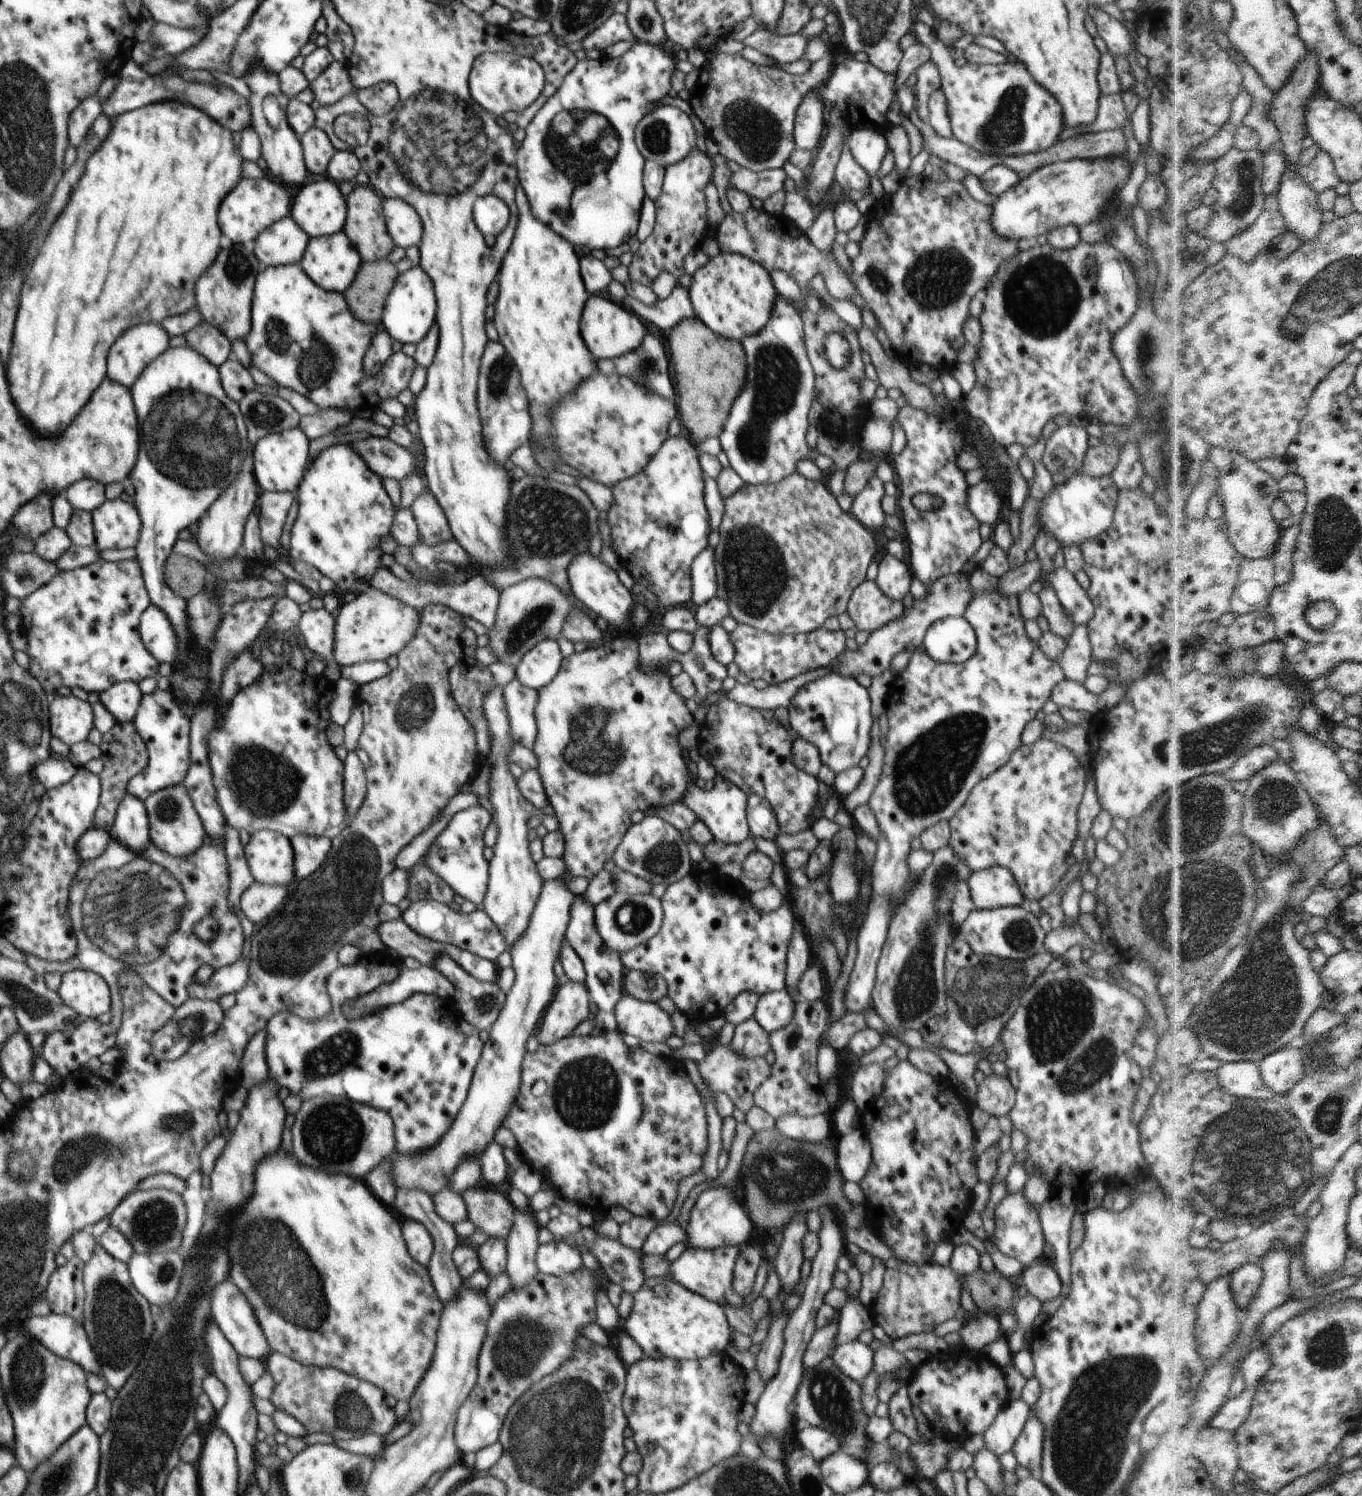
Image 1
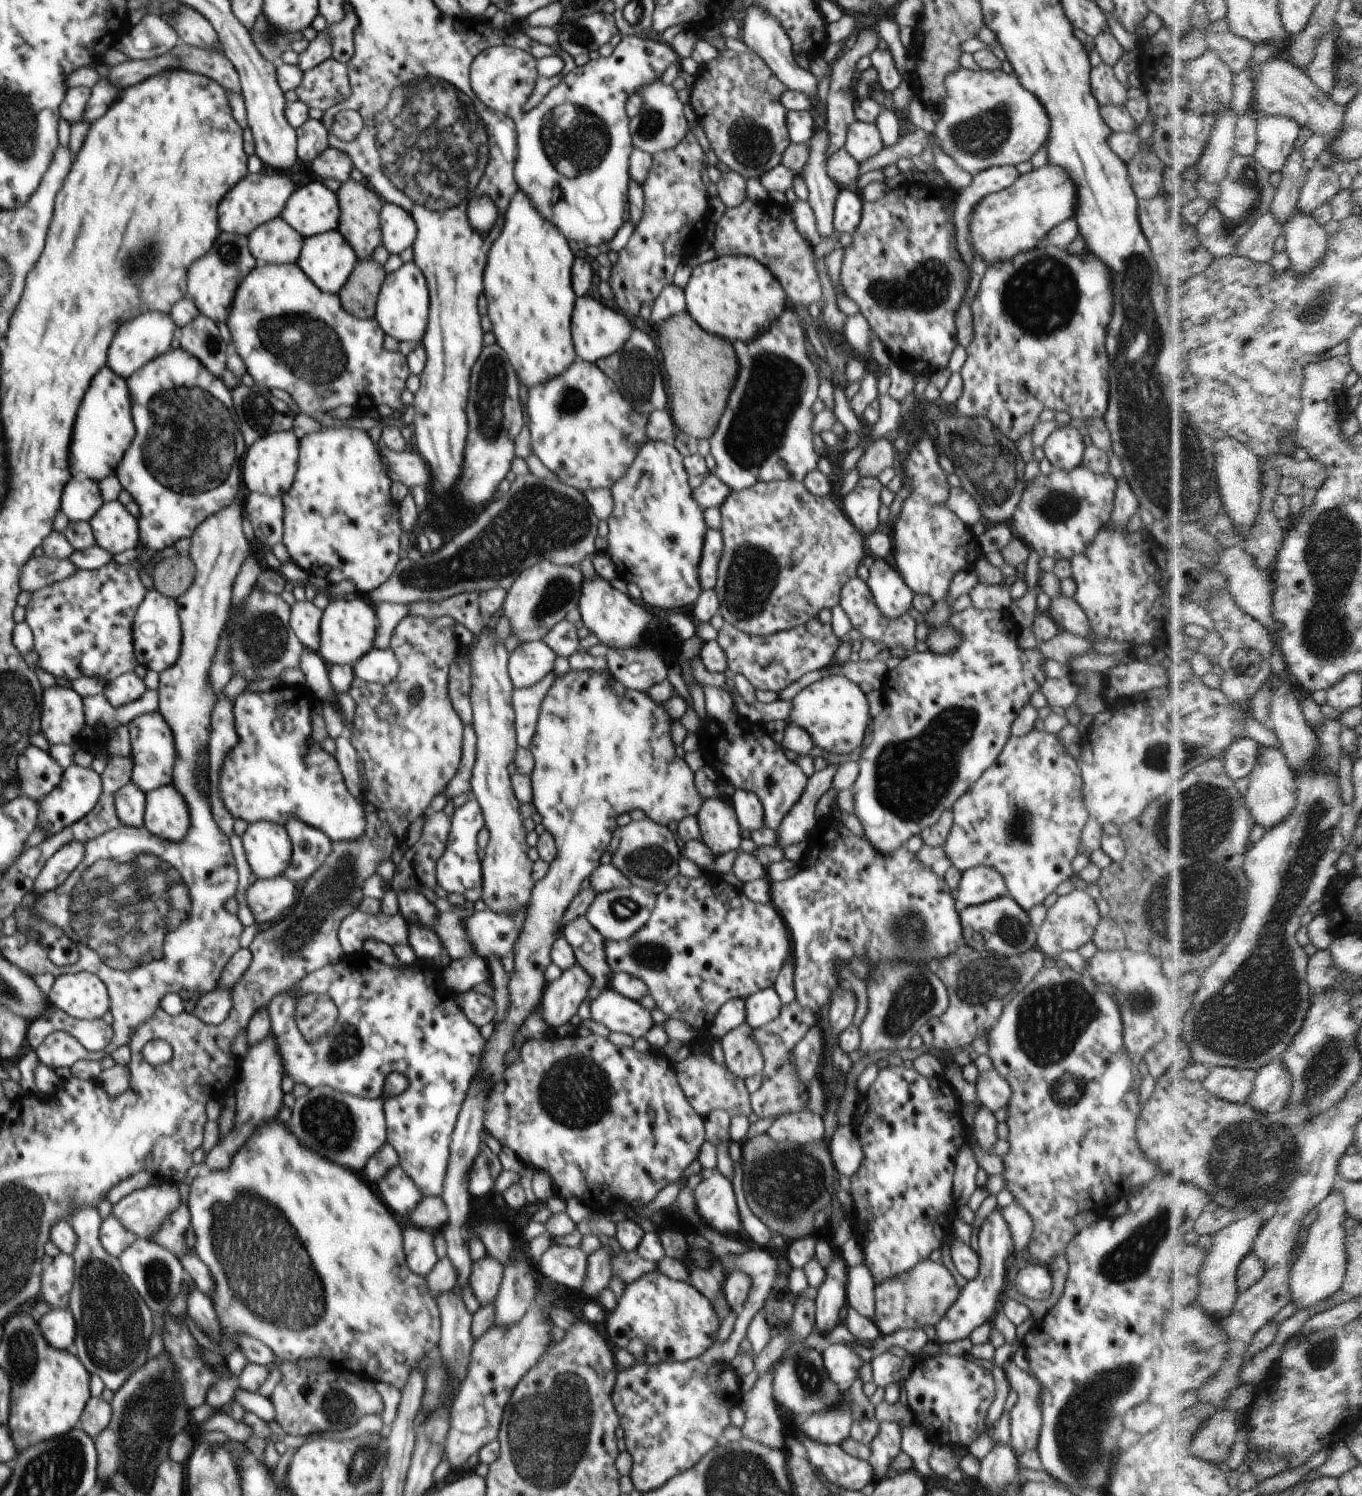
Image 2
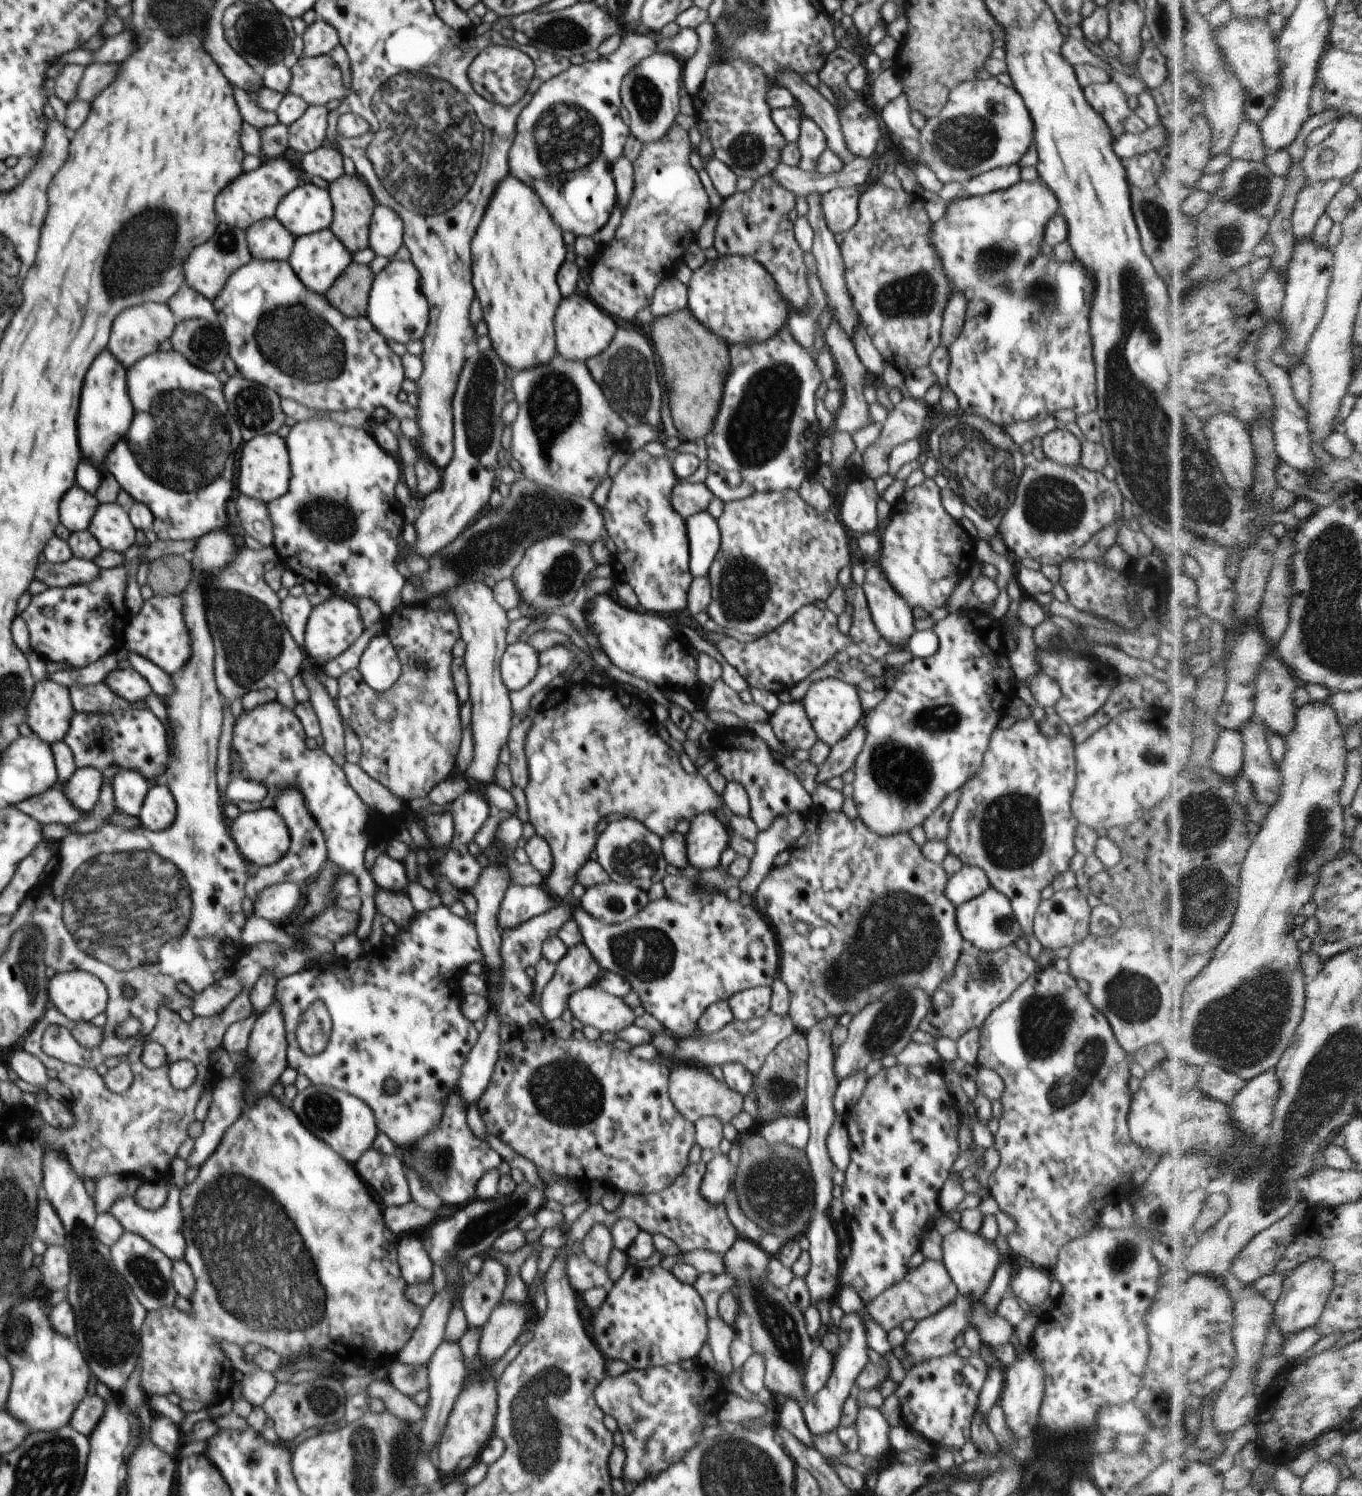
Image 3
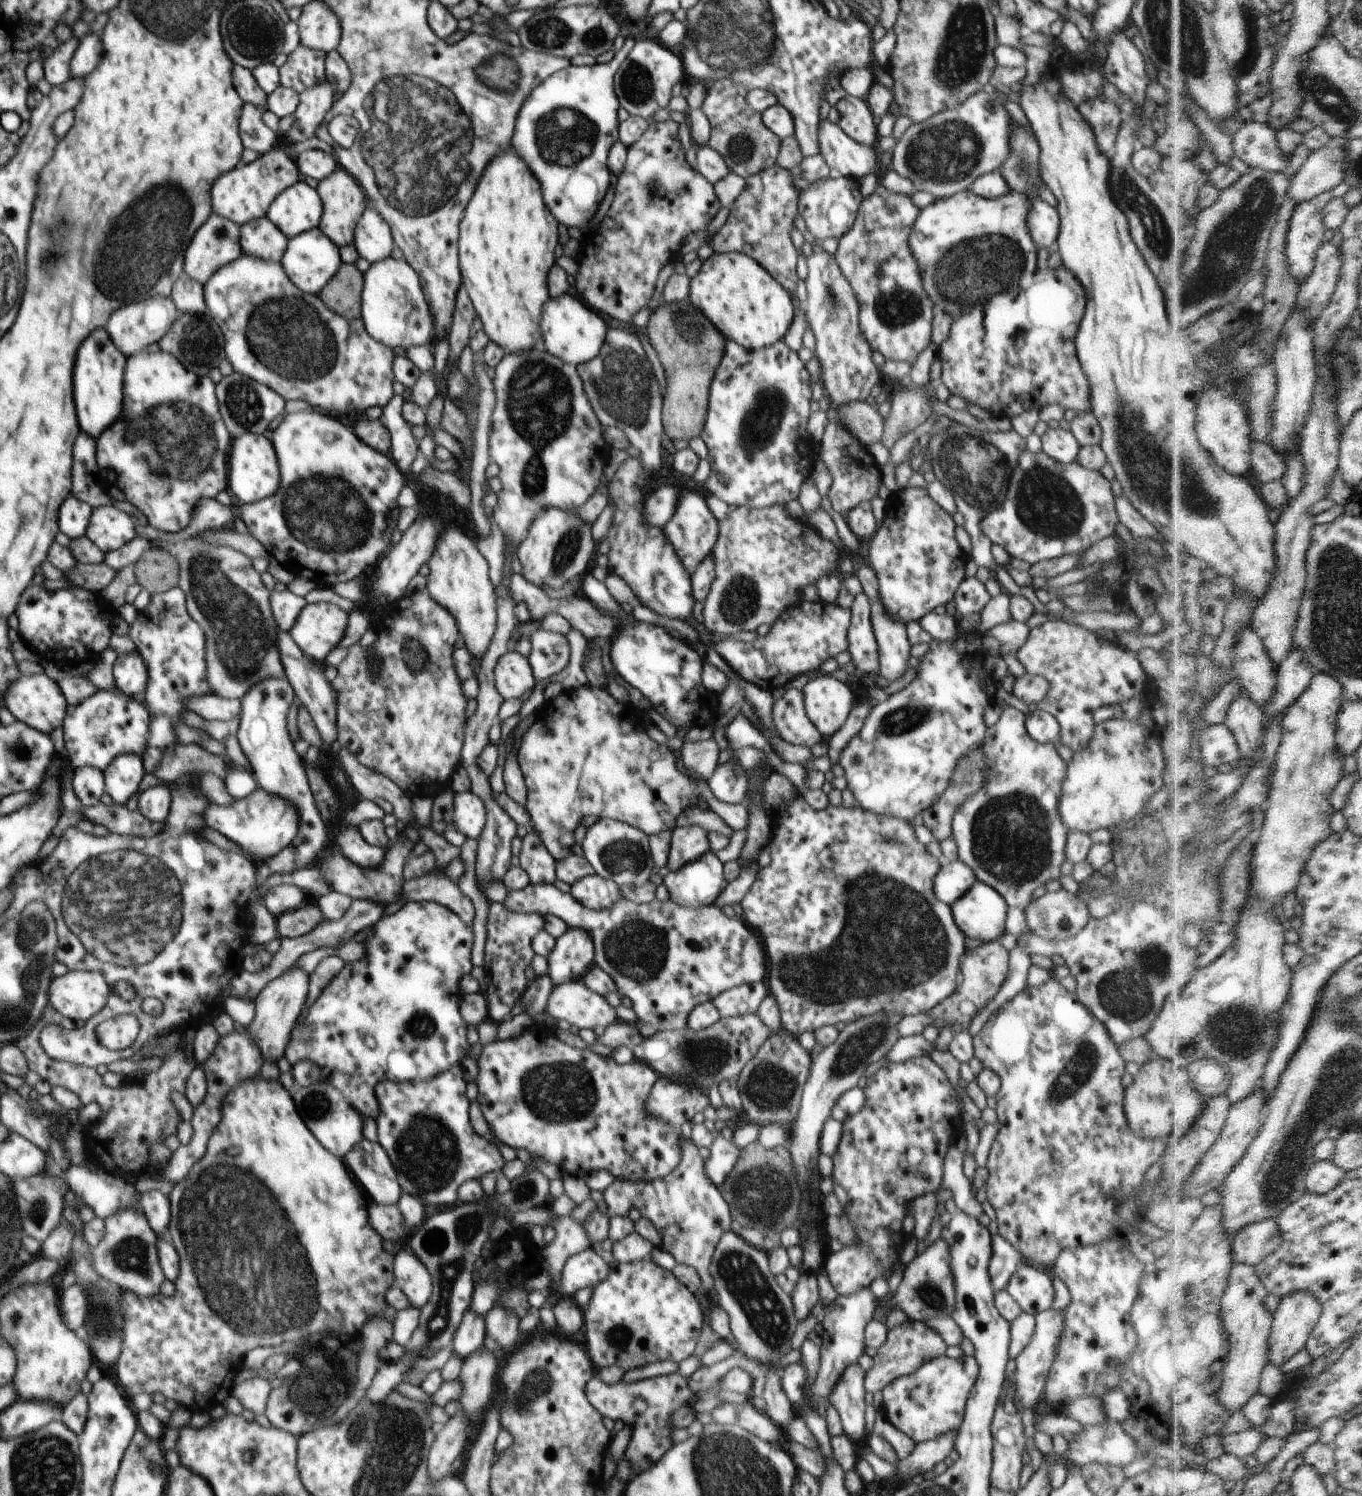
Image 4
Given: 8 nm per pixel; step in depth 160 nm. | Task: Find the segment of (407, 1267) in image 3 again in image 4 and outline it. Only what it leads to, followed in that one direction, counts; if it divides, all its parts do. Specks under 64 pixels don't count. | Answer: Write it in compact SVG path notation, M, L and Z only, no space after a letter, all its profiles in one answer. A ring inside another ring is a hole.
M398 1248L394 1252L394 1285L410 1299L411 1306L422 1308L433 1291L433 1282L426 1265L410 1250Z

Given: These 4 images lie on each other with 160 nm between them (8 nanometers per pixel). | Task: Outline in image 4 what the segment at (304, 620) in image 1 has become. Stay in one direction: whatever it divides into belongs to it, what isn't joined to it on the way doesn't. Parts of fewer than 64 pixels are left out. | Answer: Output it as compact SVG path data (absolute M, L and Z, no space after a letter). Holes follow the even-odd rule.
M288 589L282 592L272 591L269 599L273 617L279 630L289 633L298 615L307 605L306 599Z

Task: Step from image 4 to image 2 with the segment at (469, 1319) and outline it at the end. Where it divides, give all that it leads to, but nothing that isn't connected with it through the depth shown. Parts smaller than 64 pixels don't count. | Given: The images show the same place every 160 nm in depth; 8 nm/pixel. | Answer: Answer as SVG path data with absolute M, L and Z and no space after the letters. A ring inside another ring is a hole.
M486 1254L472 1263L468 1283L482 1306L494 1302L502 1279L503 1264L496 1257Z

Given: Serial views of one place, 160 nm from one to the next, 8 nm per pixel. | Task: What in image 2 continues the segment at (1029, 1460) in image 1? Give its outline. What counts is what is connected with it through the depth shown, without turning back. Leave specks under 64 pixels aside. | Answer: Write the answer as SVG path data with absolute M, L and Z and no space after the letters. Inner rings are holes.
M1012 1360L1004 1366L1010 1388L1016 1391L1016 1404L1009 1410L1011 1416L1010 1446L1016 1454L1037 1450L1039 1432L1043 1425L1039 1405L1039 1384L1037 1378L1020 1369Z

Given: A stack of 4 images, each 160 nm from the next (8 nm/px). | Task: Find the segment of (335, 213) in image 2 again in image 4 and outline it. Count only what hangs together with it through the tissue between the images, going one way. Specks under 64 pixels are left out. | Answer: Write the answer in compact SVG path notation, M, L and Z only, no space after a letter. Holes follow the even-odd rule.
M301 179L282 191L268 207L267 216L286 236L295 236L319 226L323 202L315 188Z

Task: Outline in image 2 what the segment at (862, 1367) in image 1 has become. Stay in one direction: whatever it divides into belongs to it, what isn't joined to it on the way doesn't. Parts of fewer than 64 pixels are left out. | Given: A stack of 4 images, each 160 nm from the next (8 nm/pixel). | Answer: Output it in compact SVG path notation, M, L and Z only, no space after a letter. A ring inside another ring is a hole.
M844 1343L828 1345L821 1353L825 1369L831 1381L836 1383L840 1390L846 1391L859 1377L858 1370L863 1365L862 1358Z

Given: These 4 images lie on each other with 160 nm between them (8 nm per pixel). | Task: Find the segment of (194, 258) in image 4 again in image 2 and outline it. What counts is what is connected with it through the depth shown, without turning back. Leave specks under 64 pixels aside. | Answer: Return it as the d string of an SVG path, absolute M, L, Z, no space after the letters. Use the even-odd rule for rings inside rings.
M219 232L210 250L189 266L187 294L202 315L214 322L226 322L233 307L234 295L239 284L257 265L257 260L250 252L247 236Z

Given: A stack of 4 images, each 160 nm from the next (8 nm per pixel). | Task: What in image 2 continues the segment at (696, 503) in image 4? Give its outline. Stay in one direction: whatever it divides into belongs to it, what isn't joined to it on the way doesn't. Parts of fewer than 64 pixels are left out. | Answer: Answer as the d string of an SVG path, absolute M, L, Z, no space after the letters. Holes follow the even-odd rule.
M707 529L697 573L702 591L715 588L720 557L723 551L723 538L720 531Z

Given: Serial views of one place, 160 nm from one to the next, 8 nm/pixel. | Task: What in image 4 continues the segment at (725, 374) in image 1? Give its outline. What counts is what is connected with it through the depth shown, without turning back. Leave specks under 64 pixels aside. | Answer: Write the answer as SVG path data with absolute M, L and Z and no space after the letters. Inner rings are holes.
M690 300L660 304L649 318L646 332L667 378L662 405L664 432L671 440L687 440L703 431L709 409L709 390L725 351L723 334Z

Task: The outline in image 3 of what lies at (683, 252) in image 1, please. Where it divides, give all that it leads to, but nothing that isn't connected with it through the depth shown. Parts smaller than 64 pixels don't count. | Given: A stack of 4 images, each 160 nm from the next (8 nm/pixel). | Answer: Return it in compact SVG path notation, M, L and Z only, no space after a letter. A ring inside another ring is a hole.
M674 123L662 140L644 145L641 155L632 163L635 182L633 193L627 207L622 210L622 221L616 236L608 246L600 248L590 261L593 264L593 271L590 274L592 283L588 285L589 298L611 317L634 320L639 310L650 306L658 284L666 277L672 276L683 260L683 256L672 256L672 244L692 240L712 212L708 194L698 177L698 171L690 165L688 156L693 150L688 131Z

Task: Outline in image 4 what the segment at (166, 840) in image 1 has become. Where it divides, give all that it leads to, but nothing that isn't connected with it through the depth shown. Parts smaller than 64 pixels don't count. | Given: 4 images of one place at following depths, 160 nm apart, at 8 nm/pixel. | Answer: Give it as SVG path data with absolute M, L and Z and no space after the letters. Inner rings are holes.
M158 785L141 792L137 810L150 822L164 824L171 807L171 790L166 785Z

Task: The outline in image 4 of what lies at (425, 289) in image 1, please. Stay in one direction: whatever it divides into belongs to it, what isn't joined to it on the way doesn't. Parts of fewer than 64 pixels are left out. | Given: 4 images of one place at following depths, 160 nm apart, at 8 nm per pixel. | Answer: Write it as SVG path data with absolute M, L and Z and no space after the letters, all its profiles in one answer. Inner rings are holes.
M386 257L385 259L379 260L378 262L372 263L371 267L363 273L363 291L361 292L361 319L364 324L364 331L368 331L370 336L385 344L386 346L393 348L405 348L408 349L410 346L418 346L425 344L429 346L432 344L433 334L434 334L434 319L429 307L428 302L426 302L426 297L424 296L424 291L422 288L422 283L418 273L403 259L394 259L392 257Z

